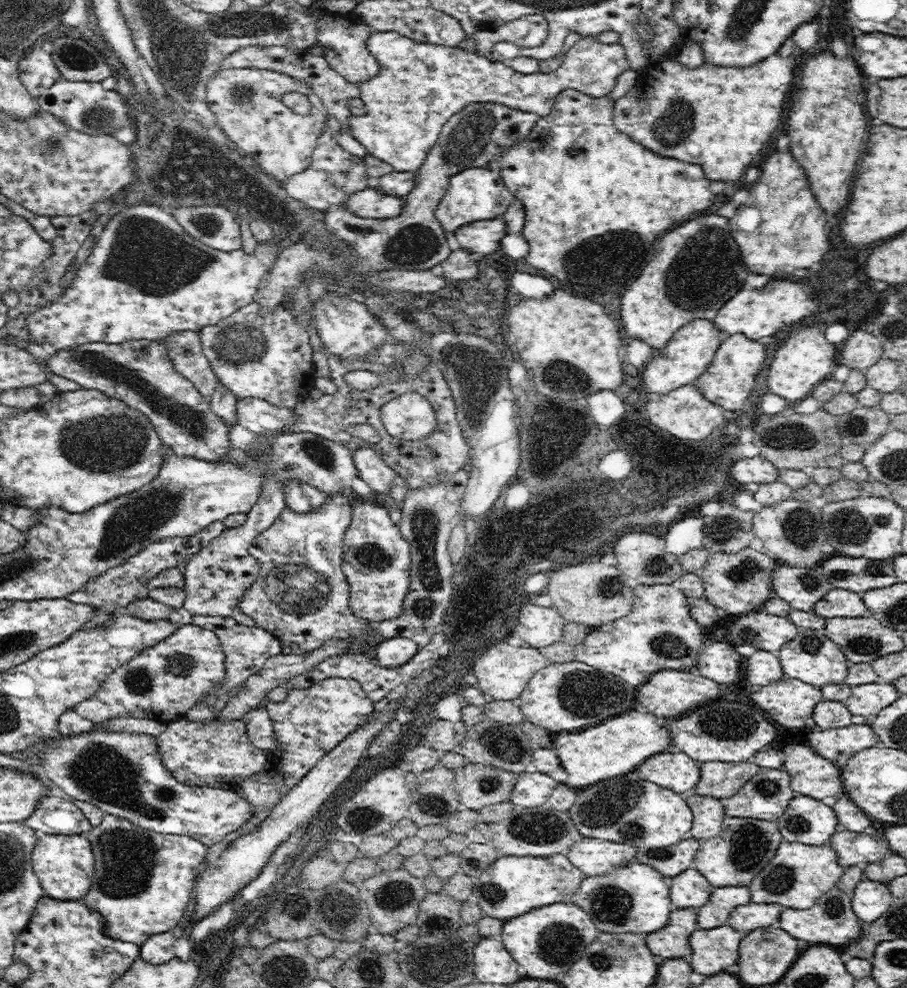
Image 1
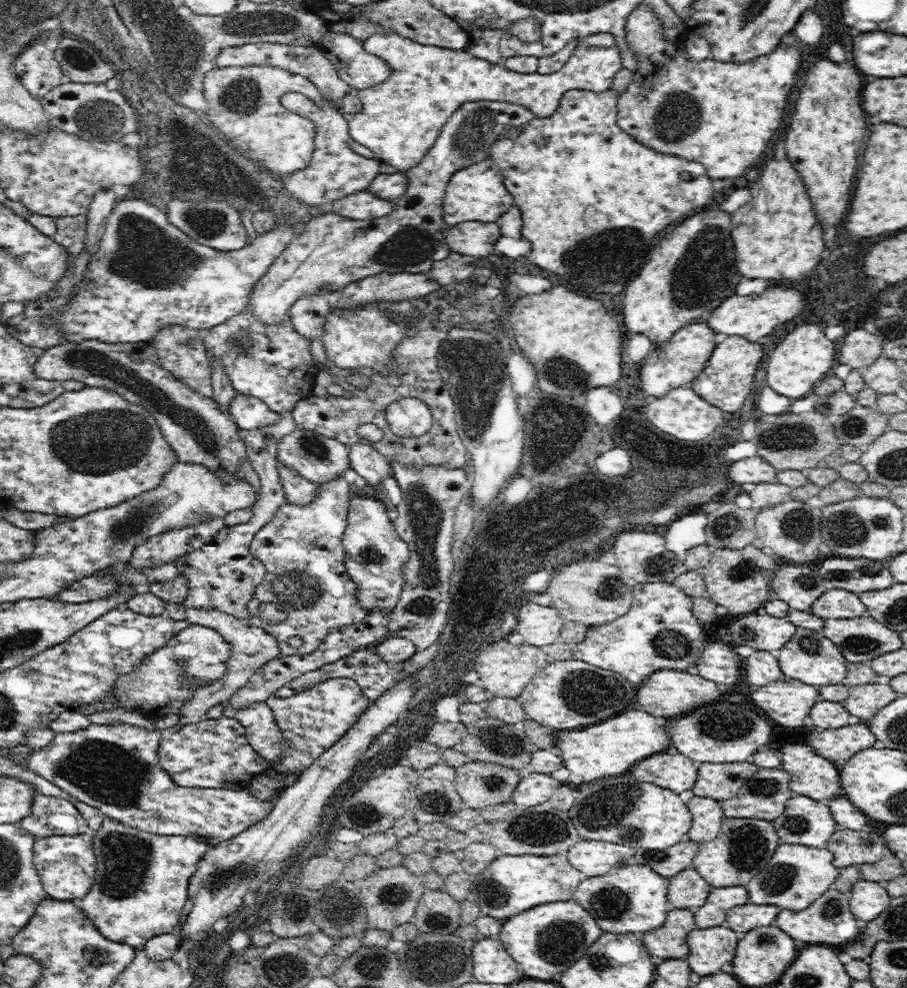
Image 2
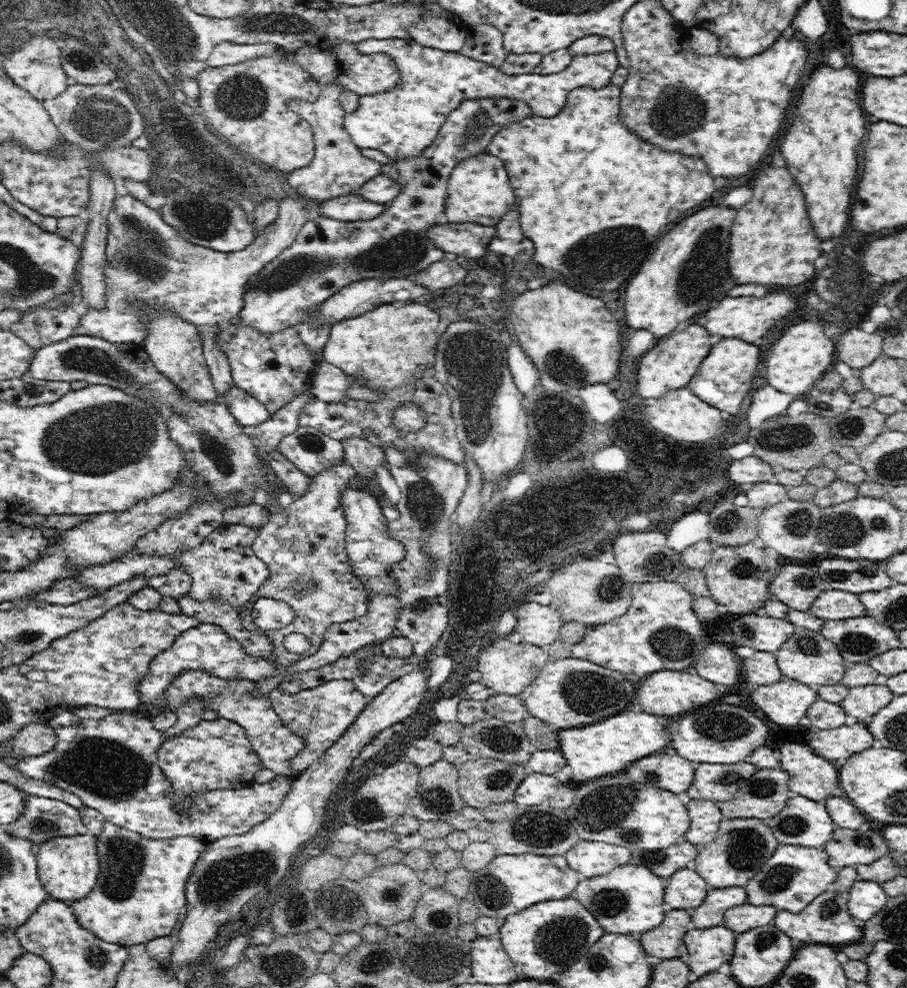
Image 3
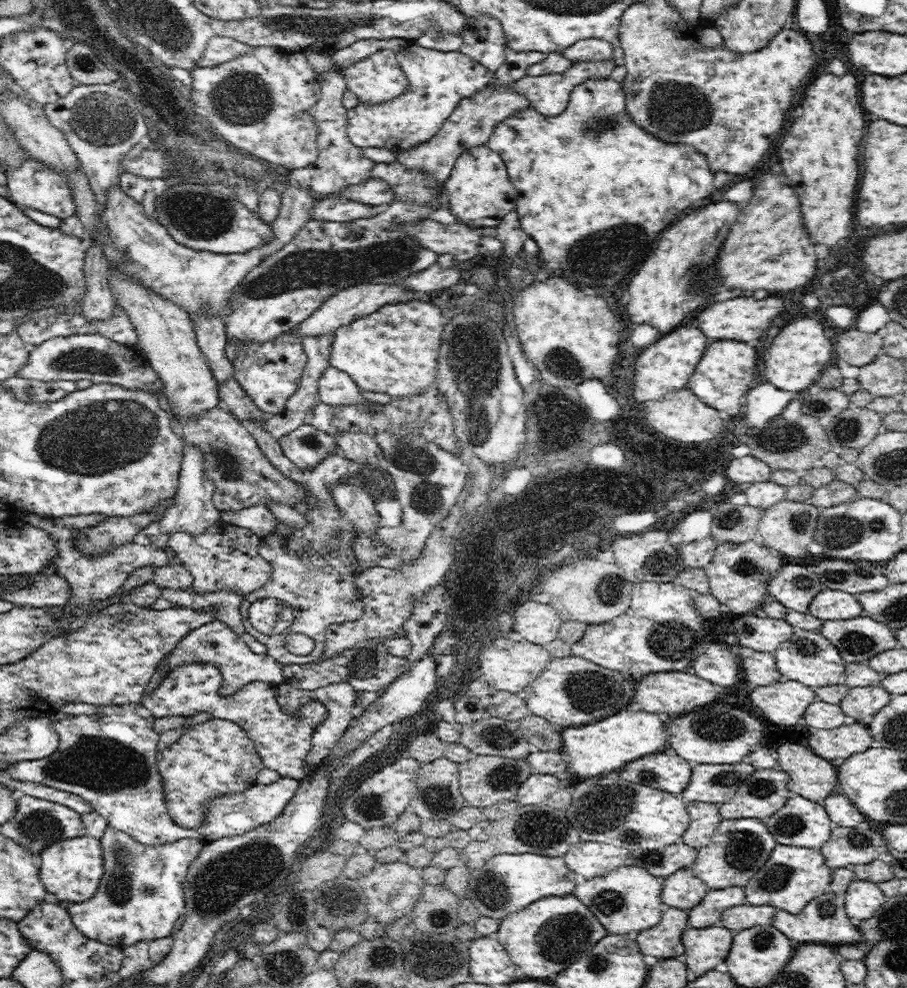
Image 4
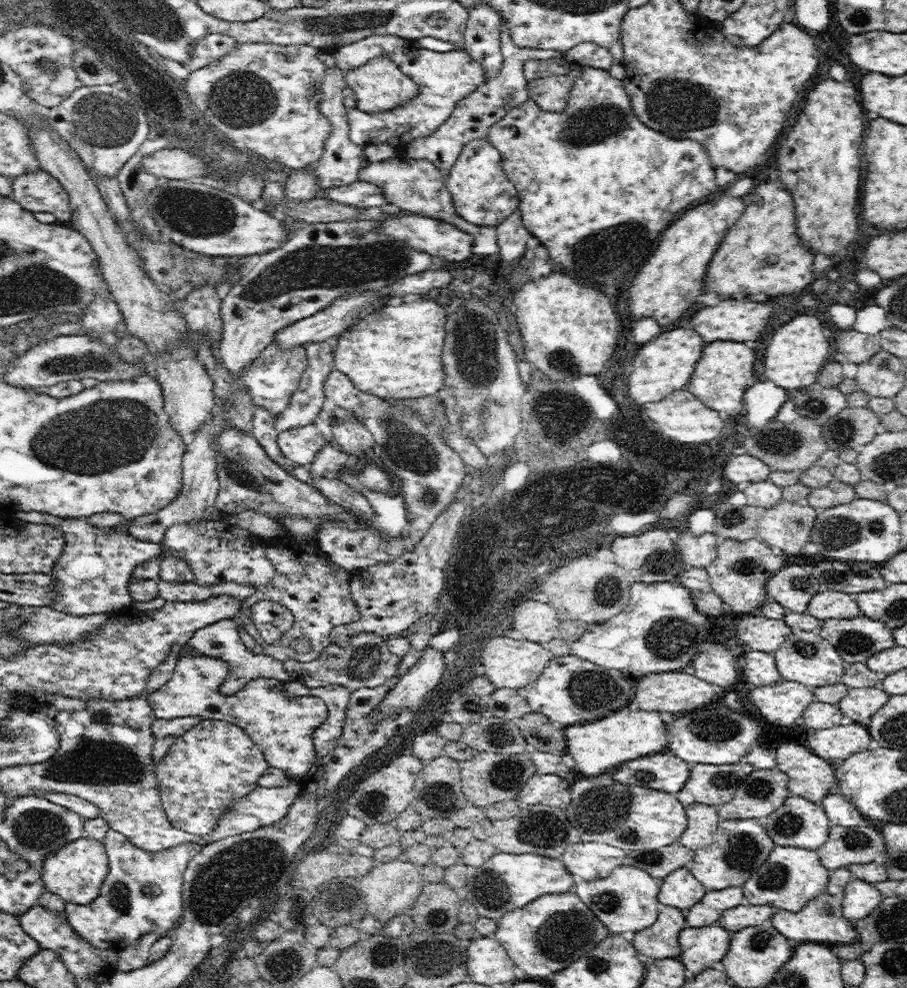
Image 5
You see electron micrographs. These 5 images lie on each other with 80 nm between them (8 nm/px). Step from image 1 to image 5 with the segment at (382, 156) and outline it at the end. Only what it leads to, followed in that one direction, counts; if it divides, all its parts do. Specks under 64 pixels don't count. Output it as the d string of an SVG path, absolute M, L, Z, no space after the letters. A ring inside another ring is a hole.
M396 35L364 37L362 40L357 40L352 44L340 47L335 53L335 59L338 66L345 68L361 62L366 63L376 56L382 56L382 54L387 54L392 59L392 62L418 85L418 96L412 98L410 102L402 104L402 106L396 106L392 110L384 110L384 112L364 112L357 106L349 109L347 111L349 137L353 144L362 148L369 145L390 144L397 149L401 149L410 144L414 139L428 136L441 124L444 124L444 121L452 114L460 100L474 92L480 84L486 81L484 67L478 61L475 61L465 50L459 51L454 48L448 52L436 52L420 46L415 39L404 39ZM572 65L570 72L564 75L546 76L527 82L528 97L540 108L550 112L562 112L568 102L572 85L581 75L580 65Z

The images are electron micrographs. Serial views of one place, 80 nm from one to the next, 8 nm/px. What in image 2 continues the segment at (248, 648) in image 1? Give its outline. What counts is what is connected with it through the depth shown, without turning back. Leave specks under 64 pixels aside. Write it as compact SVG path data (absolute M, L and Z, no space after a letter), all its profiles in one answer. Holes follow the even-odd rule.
M186 607L186 619L191 624L213 628L220 633L220 636L230 643L230 659L227 663L224 676L215 680L209 686L196 687L190 698L179 708L179 726L186 724L196 724L202 719L207 718L207 712L216 704L224 703L250 680L256 670L260 669L263 664L277 658L280 655L277 638L270 635L264 629L251 628L246 622L238 619L237 616L218 611L216 609L202 609Z

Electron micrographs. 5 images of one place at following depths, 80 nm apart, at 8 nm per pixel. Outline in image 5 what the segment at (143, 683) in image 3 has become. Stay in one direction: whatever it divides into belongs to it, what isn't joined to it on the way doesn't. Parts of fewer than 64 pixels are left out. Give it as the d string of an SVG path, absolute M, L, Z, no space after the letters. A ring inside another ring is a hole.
M236 616L234 619L219 620L204 628L199 628L192 634L188 642L180 648L180 655L184 656L184 654L192 654L192 651L196 651L199 654L228 663L230 665L230 674L226 676L226 680L221 686L221 693L224 695L231 695L242 690L250 679L262 677L280 680L283 683L287 682L289 680L288 673L283 667L283 662L273 659L271 656L264 654L264 652L256 655L251 650L248 650L245 642L241 640L240 631L238 631L238 628L241 627L240 617Z

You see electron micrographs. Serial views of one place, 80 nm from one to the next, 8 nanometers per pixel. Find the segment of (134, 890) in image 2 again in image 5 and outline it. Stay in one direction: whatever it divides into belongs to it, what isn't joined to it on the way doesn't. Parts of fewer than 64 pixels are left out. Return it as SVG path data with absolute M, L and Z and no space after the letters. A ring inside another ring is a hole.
M110 829L103 841L108 858L108 874L98 898L90 904L65 903L65 916L69 925L86 942L96 948L108 948L120 952L125 946L136 942L149 932L160 936L172 934L176 920L183 914L183 874L190 860L197 856L203 847L199 843L188 842L164 851L148 852L130 843L125 835Z

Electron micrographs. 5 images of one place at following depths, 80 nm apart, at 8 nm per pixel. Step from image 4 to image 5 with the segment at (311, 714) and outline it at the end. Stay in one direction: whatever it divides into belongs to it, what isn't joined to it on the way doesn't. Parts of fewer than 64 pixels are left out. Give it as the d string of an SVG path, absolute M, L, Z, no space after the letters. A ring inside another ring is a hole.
M192 651L180 655L170 680L148 694L148 704L157 718L170 720L189 716L224 720L243 728L264 753L268 766L294 777L304 776L317 761L313 732L326 720L326 703L317 696L290 697L285 683L276 679L250 679L244 688L231 695L221 693L221 686L230 674L230 665Z

